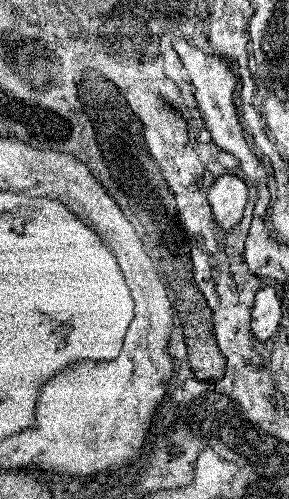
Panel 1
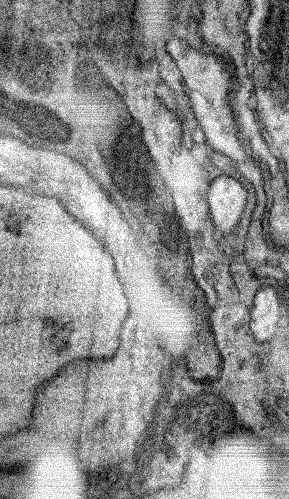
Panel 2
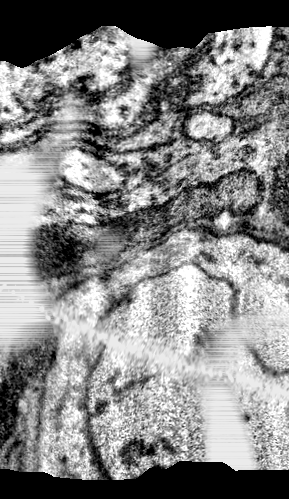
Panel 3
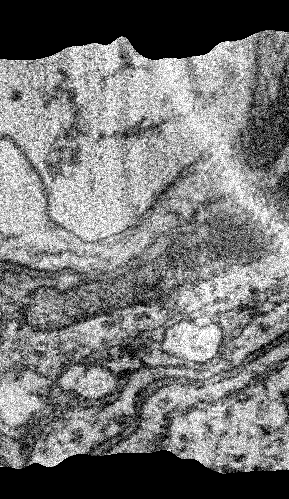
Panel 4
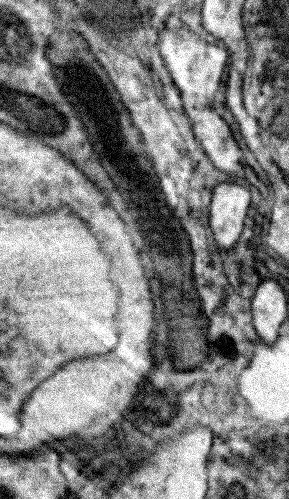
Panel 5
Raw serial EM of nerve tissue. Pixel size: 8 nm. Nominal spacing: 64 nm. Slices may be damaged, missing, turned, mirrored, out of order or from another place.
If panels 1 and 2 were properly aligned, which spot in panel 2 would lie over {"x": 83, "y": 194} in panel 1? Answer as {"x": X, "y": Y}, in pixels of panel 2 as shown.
{"x": 82, "y": 196}

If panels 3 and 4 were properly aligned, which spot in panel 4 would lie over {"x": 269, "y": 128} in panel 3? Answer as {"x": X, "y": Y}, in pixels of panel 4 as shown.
{"x": 19, "y": 377}

